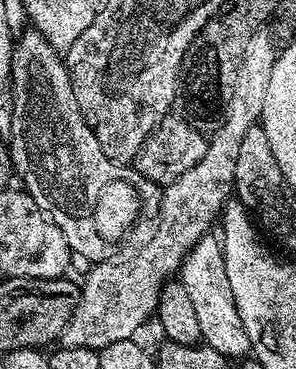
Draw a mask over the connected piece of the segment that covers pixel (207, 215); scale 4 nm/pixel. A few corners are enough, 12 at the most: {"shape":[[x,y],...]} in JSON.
{"shape":[[249,37],[205,157],[162,188],[136,251],[96,262],[61,336],[102,349],[156,314],[212,230],[260,122],[277,47]]}

